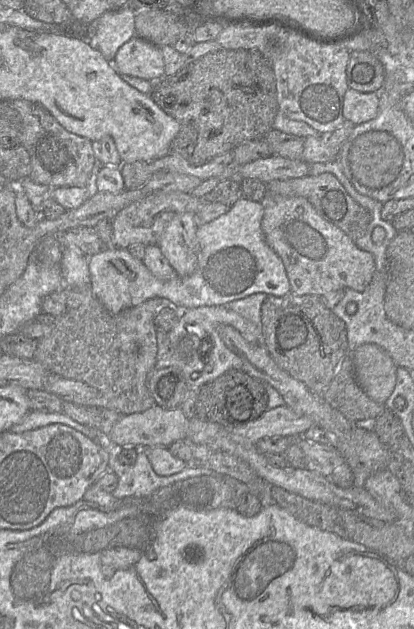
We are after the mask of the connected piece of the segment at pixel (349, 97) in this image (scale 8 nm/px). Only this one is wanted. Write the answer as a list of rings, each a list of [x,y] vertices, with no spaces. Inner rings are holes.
[[[348,88],[343,100],[343,116],[355,125],[368,122],[379,113],[378,93],[362,93]]]

